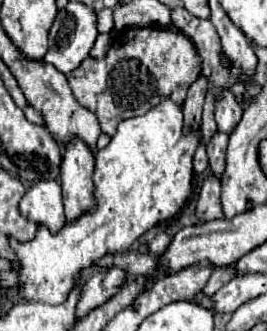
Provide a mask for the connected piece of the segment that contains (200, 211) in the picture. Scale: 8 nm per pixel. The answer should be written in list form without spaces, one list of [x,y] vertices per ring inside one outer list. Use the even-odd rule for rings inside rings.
[[[208,174],[208,178],[202,184],[200,198],[196,204],[196,214],[202,222],[222,218],[222,208],[220,208],[220,178],[214,174]]]

